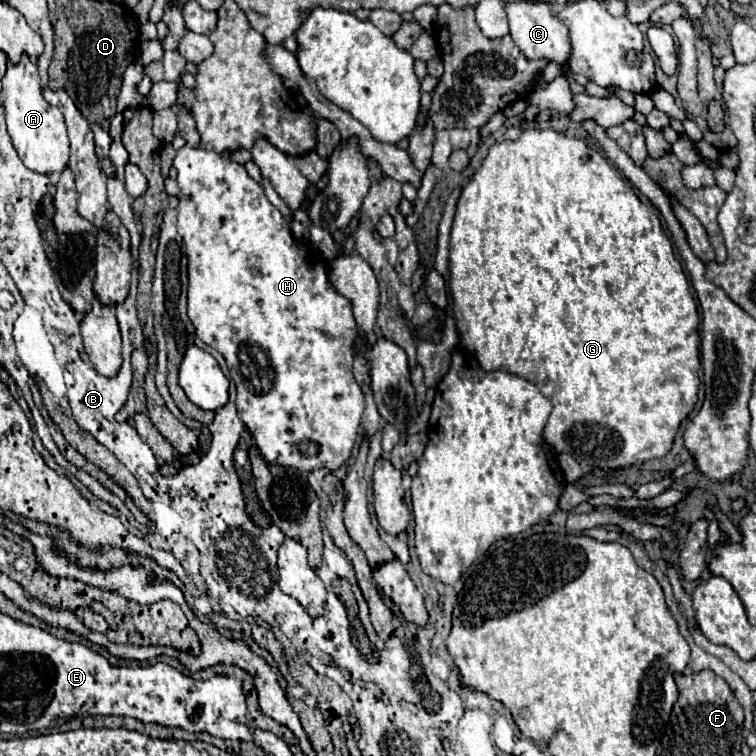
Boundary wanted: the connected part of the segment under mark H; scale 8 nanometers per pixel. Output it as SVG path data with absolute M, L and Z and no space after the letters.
M182 147L176 153L174 167L178 169L178 233L184 239L186 253L188 253L188 317L196 327L198 339L202 339L206 345L220 351L228 363L228 371L232 375L232 381L236 383L238 397L236 397L236 409L238 417L246 423L252 437L256 439L256 445L262 453L262 457L268 463L278 463L286 467L296 467L304 471L314 469L338 469L342 463L350 459L352 447L358 437L360 417L364 411L364 395L360 391L360 385L356 383L352 375L352 361L354 361L354 341L358 337L358 325L352 317L352 303L350 299L336 293L336 289L328 281L328 265L324 259L320 259L320 265L312 263L306 249L292 237L292 231L288 227L288 221L284 215L266 199L264 189L260 183L256 183L242 165L226 159L224 155L216 151L204 151L200 147Z

